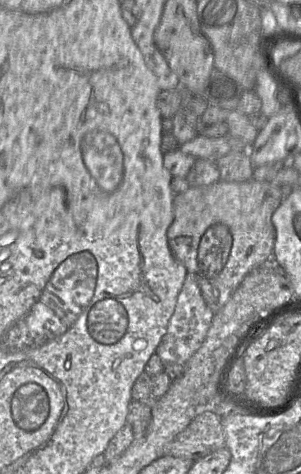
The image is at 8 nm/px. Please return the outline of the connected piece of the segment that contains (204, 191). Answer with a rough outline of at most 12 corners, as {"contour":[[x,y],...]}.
{"contour":[[281,186],[173,199],[174,258],[215,313],[273,258]]}

